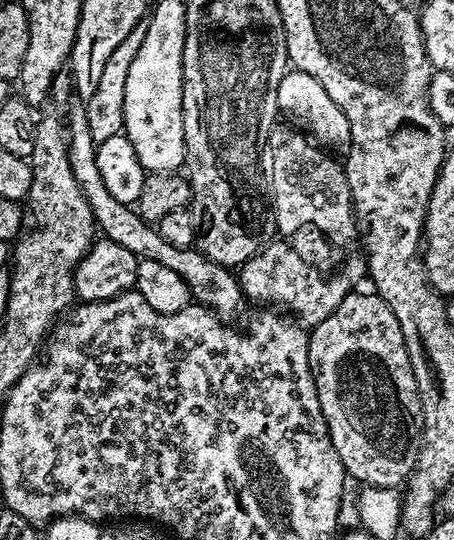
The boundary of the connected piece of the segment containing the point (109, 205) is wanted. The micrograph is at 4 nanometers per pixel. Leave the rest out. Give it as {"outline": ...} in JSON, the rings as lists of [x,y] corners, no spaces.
{"outline":[[[77,104],[69,112],[68,118],[66,114],[66,133],[70,168],[74,172],[74,180],[78,180],[103,237],[122,244],[122,248],[130,248],[130,252],[134,252],[141,260],[149,258],[158,260],[158,264],[166,264],[166,268],[178,272],[178,276],[186,280],[186,288],[199,305],[207,306],[221,320],[232,320],[228,318],[234,317],[239,312],[240,302],[242,303],[239,277],[229,267],[214,264],[195,248],[174,248],[174,244],[162,240],[159,229],[153,223],[144,221],[132,206],[124,206],[118,200],[114,200],[110,192],[106,192],[106,186],[102,184],[102,176],[98,173],[96,163],[98,143],[90,136],[90,124],[86,124],[83,105]]]}

